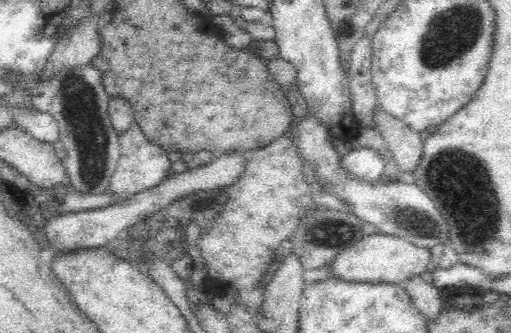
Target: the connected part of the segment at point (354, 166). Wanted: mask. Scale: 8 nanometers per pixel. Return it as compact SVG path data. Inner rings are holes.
M369 147L342 149L341 165L357 179L375 182L383 178L386 165L383 155L379 151Z

